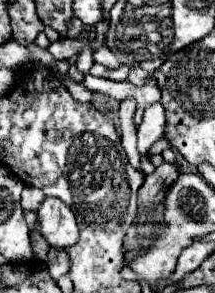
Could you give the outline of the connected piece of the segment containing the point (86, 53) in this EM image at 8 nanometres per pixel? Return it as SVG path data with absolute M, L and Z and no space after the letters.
M90 48L82 50L82 52L78 54L78 62L76 62L76 68L78 68L80 72L88 74L88 70L90 70L90 66L92 66L92 64L94 64L94 60L92 60L92 50L90 50Z

